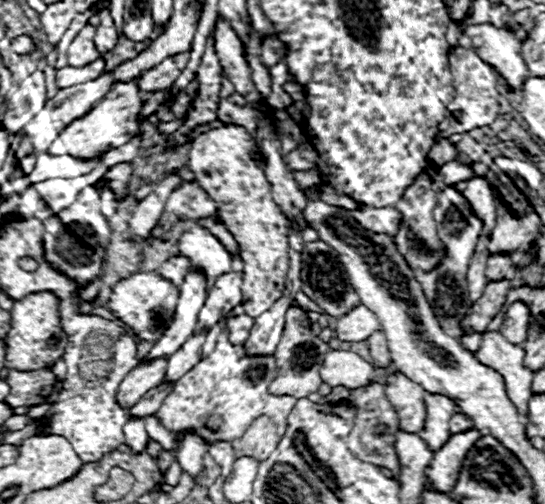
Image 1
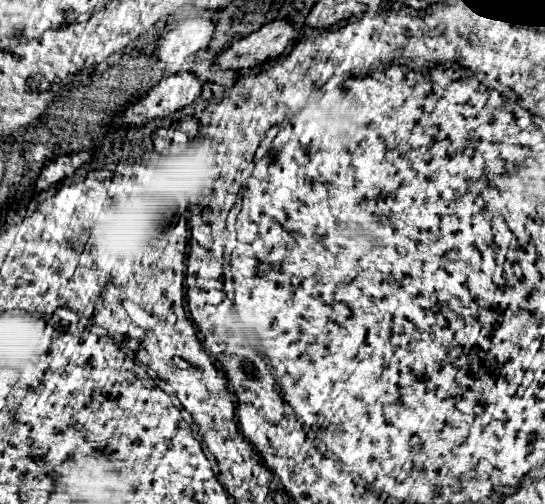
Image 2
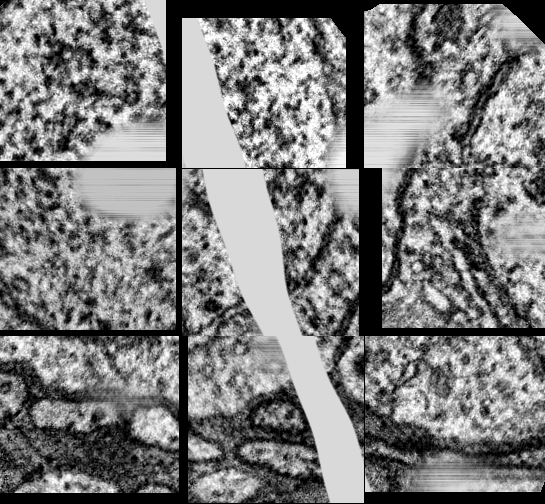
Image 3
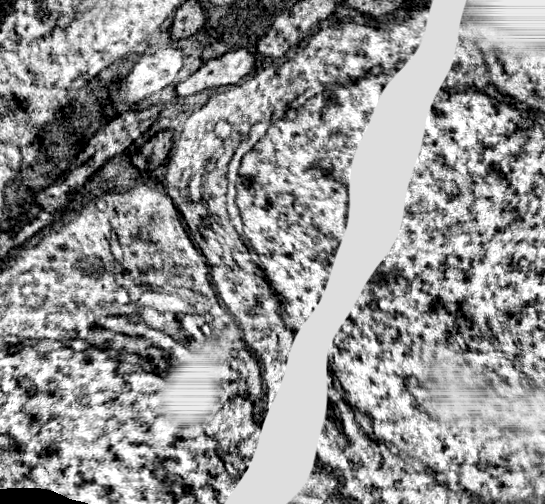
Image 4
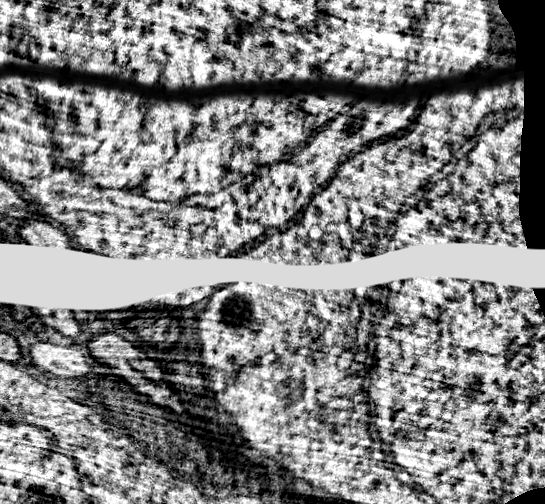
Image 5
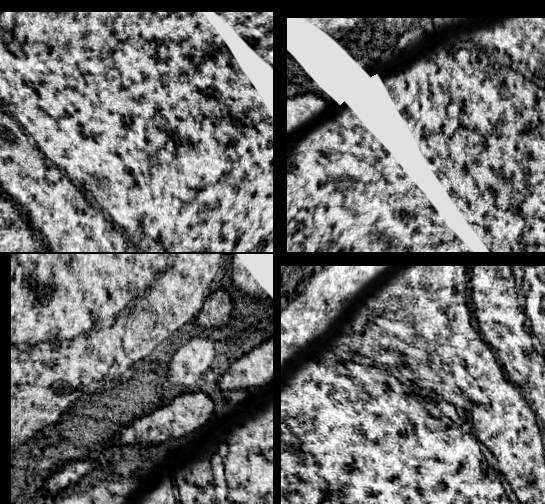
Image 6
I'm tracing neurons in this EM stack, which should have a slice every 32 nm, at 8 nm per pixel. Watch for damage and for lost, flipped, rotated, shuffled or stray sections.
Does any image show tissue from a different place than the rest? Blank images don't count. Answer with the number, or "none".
1

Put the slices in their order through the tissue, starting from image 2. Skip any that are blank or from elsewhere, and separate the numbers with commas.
2, 6, 5, 3, 4

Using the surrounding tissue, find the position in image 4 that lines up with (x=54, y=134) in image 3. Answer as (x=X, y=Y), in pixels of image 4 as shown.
(x=518, y=261)

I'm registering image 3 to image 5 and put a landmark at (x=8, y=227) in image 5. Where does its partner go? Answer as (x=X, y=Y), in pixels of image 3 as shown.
(x=106, y=439)

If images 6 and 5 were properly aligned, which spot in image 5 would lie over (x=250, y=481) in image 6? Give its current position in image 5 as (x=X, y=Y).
(x=218, y=163)

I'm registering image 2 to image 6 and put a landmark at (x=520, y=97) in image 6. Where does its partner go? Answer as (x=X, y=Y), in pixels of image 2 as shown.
(x=499, y=116)

